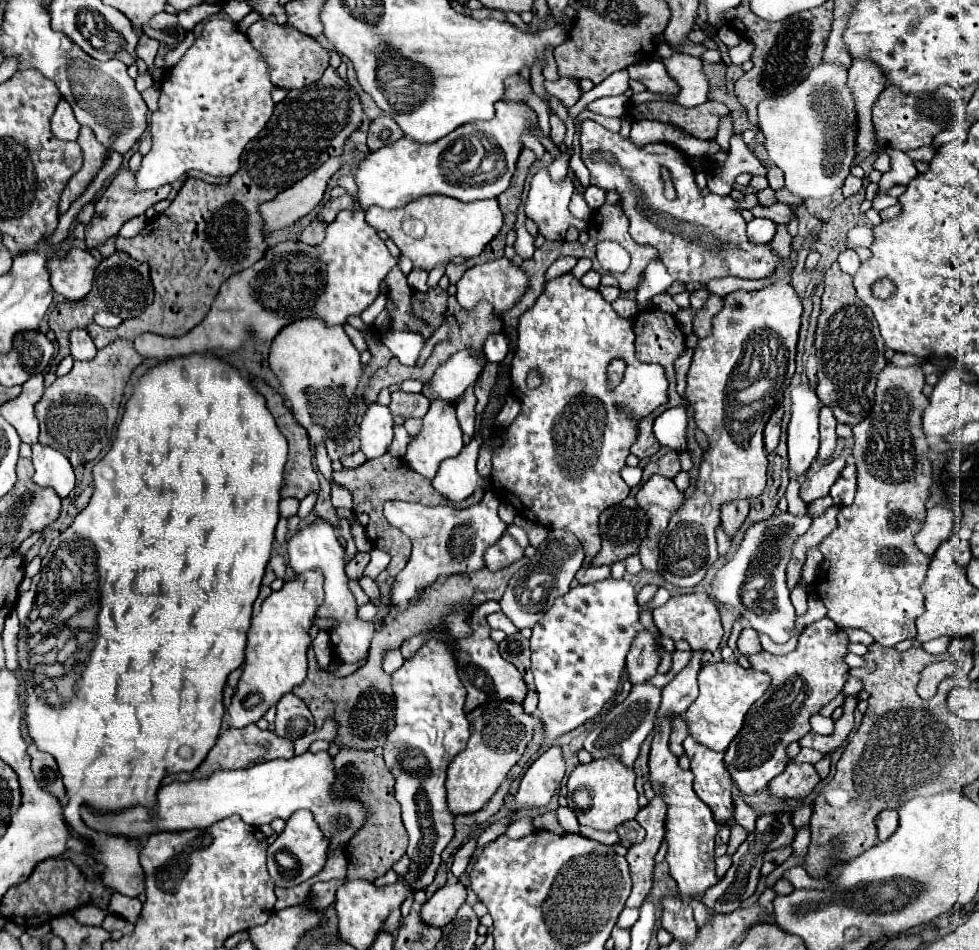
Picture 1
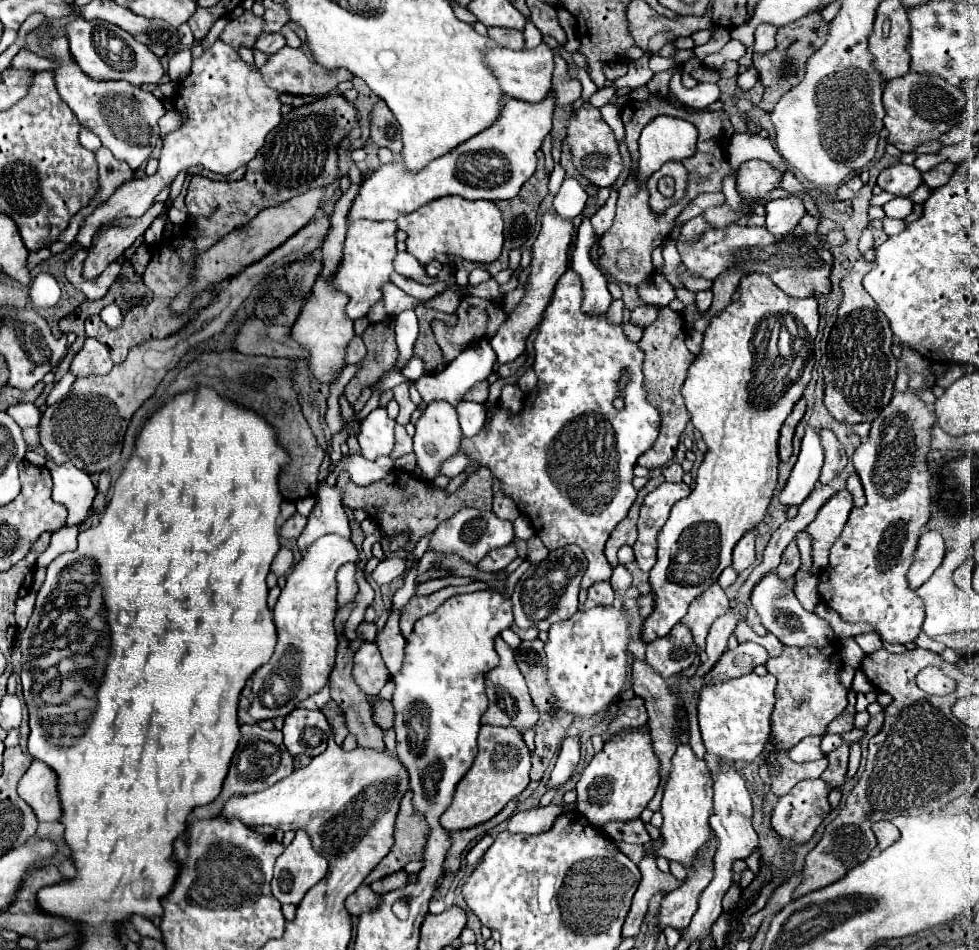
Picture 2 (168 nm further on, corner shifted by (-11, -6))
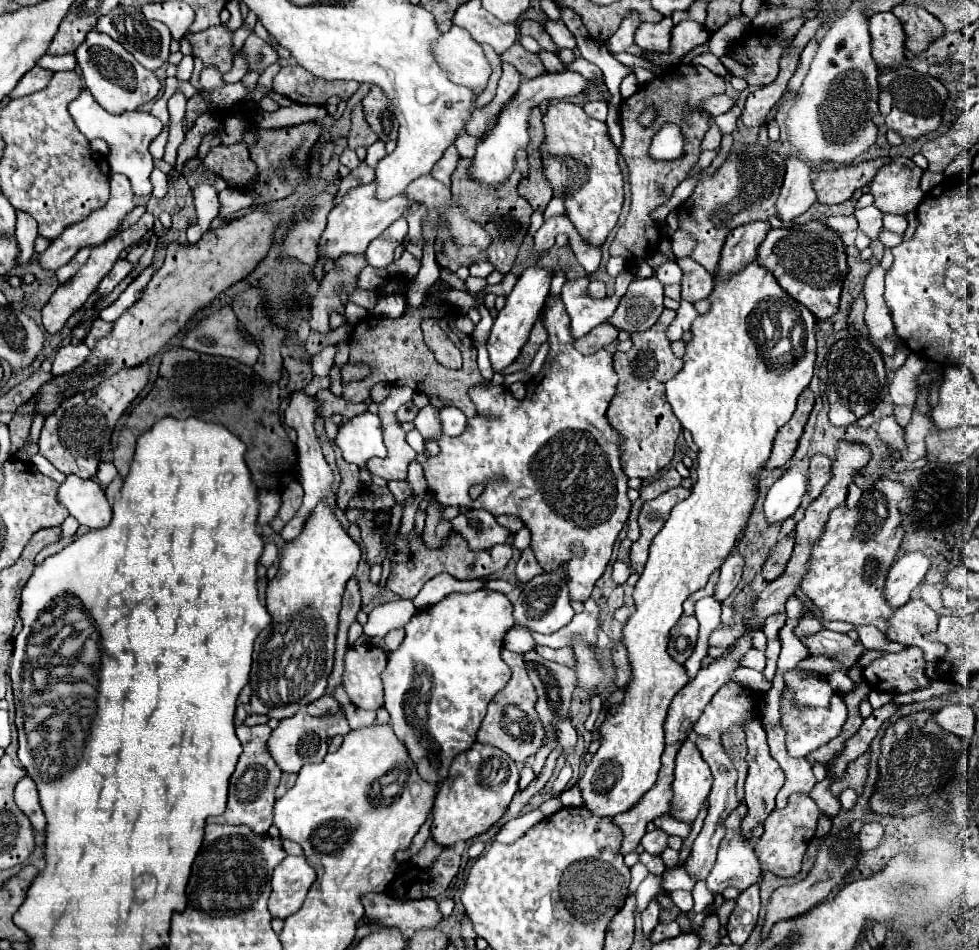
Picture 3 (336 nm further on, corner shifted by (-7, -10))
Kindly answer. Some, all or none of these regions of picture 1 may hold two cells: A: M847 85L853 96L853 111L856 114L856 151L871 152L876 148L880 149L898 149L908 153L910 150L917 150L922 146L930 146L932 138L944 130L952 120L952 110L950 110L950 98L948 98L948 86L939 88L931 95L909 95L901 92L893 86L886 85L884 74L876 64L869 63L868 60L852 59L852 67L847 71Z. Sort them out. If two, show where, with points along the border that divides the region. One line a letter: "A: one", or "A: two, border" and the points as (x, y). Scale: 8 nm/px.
A: two, border (887, 86), (871, 106), (871, 119), (877, 144)

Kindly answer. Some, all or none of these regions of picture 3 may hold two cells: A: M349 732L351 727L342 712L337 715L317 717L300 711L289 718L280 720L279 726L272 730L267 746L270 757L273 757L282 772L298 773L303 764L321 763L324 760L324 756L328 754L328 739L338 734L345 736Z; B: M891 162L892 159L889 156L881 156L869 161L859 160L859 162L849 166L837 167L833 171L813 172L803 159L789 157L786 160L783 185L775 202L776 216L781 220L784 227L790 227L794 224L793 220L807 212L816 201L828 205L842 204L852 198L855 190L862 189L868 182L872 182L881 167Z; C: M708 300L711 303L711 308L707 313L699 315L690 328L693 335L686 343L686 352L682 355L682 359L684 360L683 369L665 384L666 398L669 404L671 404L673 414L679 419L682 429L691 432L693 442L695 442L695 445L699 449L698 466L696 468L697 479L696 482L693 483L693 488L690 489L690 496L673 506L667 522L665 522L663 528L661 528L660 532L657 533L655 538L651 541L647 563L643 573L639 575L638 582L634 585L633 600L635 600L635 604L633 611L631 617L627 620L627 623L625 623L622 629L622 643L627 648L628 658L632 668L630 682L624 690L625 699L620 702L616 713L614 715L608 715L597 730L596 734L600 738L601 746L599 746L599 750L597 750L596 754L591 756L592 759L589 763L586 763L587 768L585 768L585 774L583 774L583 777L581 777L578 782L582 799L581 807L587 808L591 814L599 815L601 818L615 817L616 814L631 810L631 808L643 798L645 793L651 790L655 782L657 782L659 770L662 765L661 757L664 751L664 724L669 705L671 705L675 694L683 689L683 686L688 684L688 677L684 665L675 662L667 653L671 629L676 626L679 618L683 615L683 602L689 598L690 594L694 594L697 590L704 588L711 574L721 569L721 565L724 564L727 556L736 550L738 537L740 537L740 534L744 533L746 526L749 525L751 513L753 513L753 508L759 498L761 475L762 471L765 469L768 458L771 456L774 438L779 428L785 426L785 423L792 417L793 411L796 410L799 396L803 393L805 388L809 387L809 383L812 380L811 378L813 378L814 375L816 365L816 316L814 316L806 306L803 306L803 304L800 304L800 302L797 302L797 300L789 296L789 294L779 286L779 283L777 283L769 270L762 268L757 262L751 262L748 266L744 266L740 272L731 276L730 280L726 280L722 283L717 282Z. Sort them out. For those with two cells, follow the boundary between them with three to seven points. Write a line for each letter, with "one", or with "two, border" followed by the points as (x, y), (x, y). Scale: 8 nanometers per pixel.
A: one
B: two, border (813, 172), (810, 183), (817, 200)
C: one

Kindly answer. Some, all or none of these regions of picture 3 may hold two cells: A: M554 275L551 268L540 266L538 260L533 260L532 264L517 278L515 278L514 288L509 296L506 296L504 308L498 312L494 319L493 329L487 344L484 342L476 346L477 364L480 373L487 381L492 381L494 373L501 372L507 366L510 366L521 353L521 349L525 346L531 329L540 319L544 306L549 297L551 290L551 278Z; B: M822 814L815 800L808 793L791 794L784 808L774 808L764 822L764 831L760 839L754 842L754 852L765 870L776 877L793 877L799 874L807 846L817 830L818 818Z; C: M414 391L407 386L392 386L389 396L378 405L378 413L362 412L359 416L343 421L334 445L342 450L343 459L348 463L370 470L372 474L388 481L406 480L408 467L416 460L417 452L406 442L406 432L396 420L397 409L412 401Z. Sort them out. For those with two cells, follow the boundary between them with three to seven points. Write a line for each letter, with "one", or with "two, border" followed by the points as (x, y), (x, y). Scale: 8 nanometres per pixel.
A: two, border (486, 344), (485, 347), (488, 351), (491, 369), (494, 372)
B: one
C: two, border (378, 413), (382, 438), (387, 450), (383, 456), (372, 457), (366, 465)

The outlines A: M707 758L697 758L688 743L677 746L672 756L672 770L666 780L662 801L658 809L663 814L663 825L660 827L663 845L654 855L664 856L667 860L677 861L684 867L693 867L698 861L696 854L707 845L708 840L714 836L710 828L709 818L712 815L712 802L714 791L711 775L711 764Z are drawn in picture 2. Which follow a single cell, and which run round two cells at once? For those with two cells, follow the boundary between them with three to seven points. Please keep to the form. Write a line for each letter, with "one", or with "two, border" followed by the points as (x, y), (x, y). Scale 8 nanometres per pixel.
A: one

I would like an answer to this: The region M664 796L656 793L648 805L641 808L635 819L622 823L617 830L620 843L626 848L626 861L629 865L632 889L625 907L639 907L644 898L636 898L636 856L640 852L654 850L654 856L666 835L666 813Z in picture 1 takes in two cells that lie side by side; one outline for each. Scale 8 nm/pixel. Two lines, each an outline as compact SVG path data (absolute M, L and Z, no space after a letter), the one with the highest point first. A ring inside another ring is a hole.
M656 793L654 797L650 799L648 805L641 808L636 814L635 820L644 828L645 837L642 843L632 845L626 848L626 861L629 865L630 877L632 882L632 889L630 897L626 901L625 907L639 907L644 898L636 898L636 856L640 852L648 852L648 850L654 850L654 856L660 848L662 840L666 835L666 813L668 811L664 796L660 793Z
M635 819L622 823L617 830L620 843L625 847L630 847L642 843L645 837L645 830Z

